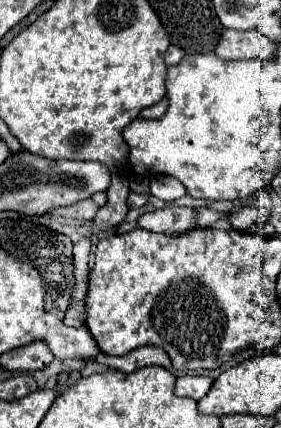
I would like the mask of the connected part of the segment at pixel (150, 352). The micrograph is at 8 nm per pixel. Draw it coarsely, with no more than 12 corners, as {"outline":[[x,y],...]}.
{"outline":[[155,347],[135,349],[123,357],[99,353],[97,363],[131,373],[159,365],[171,369],[171,361]]}

